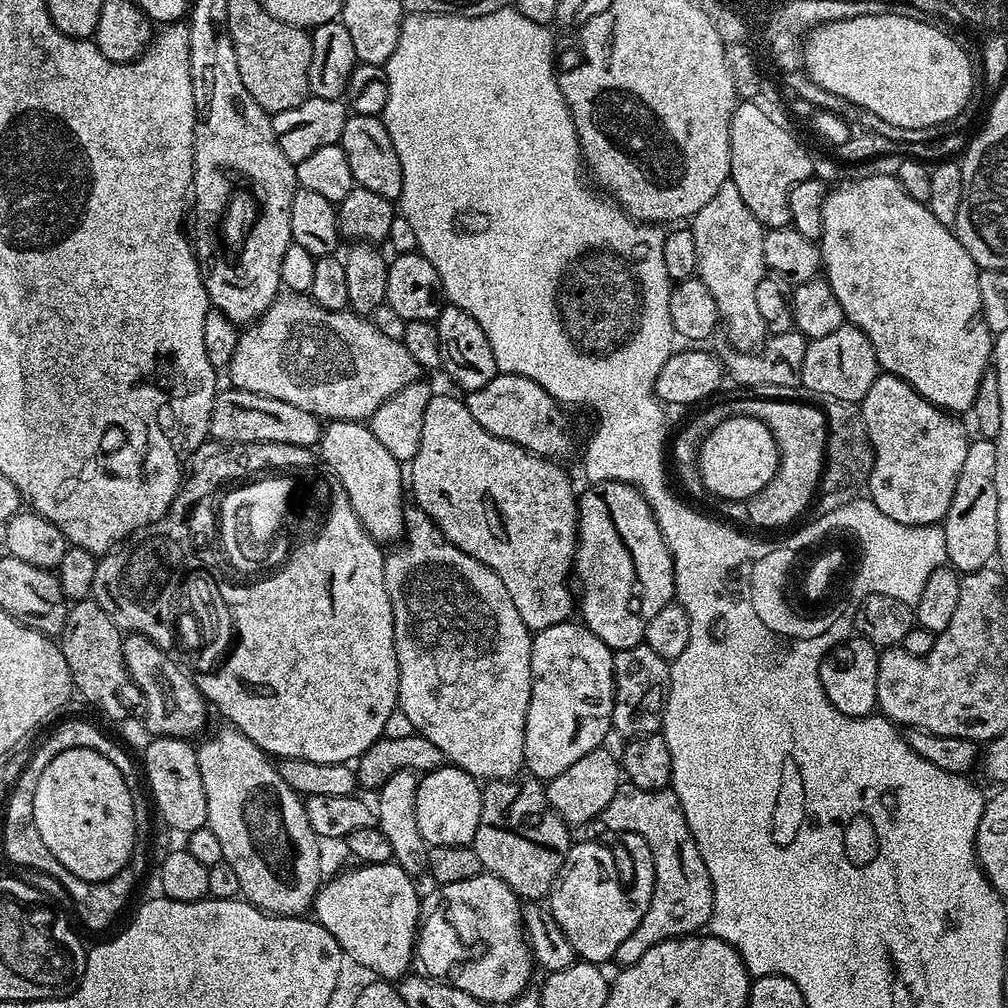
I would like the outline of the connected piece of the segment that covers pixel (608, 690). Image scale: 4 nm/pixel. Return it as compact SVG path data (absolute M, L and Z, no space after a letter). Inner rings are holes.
M565 622L558 626L543 628L542 631L535 633L532 637L532 693L530 694L528 713L526 714L524 768L541 782L552 780L558 774L562 774L562 770L566 770L566 766L574 766L574 762L578 762L578 758L582 758L582 754L590 754L590 750L601 747L607 741L604 739L607 738L608 732L611 733L613 731L612 697L614 695L614 680L610 675L612 672L612 661L614 659L613 649L608 648L606 642L602 642L602 638L598 638L589 628L585 628L583 623L572 623Z

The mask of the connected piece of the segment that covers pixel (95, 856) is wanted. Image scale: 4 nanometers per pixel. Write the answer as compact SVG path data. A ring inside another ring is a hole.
M90 749L66 750L58 754L58 758L54 758L54 762L50 762L50 766L46 766L36 779L31 801L34 822L38 826L38 834L42 834L42 842L46 842L50 854L54 854L54 858L58 858L58 862L62 862L72 876L88 880L91 884L102 882L114 878L114 874L118 874L118 870L122 870L132 859L132 851L138 843L134 802L118 767L102 754Z

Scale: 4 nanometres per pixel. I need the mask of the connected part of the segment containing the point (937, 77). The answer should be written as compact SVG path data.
M891 10L877 16L819 24L807 37L803 71L820 90L848 99L878 120L906 128L947 125L948 120L954 119L967 106L972 96L972 60L958 41L951 40L942 29L927 22L932 23L915 15L900 16L896 10Z

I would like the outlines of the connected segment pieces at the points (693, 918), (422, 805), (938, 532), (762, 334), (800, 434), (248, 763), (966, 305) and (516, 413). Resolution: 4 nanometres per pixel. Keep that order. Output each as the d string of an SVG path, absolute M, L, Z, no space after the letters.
M627 782L621 783L614 798L610 798L610 806L606 806L602 823L615 834L633 832L646 838L656 875L650 906L642 922L638 922L634 931L622 941L622 946L618 946L615 963L620 963L620 966L633 964L658 942L699 933L703 929L700 927L703 924L705 927L712 919L712 883L706 862L702 862L702 854L690 834L690 826L686 826L676 793L671 790L642 790Z
M445 766L433 772L423 773L419 781L416 817L418 830L422 830L422 838L425 842L429 846L471 845L478 830L478 818L482 814L484 797L476 777L466 774L461 768Z
M870 498L851 500L846 502L846 506L838 506L838 510L817 517L810 525L810 531L814 534L840 524L849 525L860 532L866 555L862 575L860 579L855 579L855 588L880 588L880 594L914 606L918 602L918 594L922 594L922 586L926 586L926 578L930 578L934 570L945 567L948 555L944 529L940 524L906 526L902 522L894 522L894 518L886 518L886 514L882 514L882 510L878 510Z
M729 180L724 183L718 194L702 206L695 216L691 217L690 227L694 234L694 246L698 246L698 279L714 294L714 302L720 311L723 327L728 327L728 336L732 339L731 347L742 352L759 349L766 340L766 329L762 314L758 314L758 305L754 294L758 282L766 274L762 242L766 231L763 224L750 214L738 186Z
M732 400L729 404L716 404L712 412L716 418L729 416L749 416L761 420L770 430L780 455L778 470L774 478L758 494L754 494L746 502L748 520L760 528L784 528L792 524L808 508L808 503L817 495L820 486L820 476L824 473L824 447L828 441L828 421L824 419L823 411L815 403L799 404L796 400Z
M223 726L213 736L205 735L196 748L202 790L206 790L207 828L222 842L224 860L238 873L240 896L277 918L304 916L313 907L322 883L318 833L306 822L304 800L282 778L279 767L254 741L238 729Z
M895 175L860 176L857 180L844 180L837 188L833 187L829 191L822 210L822 230L818 247L823 275L826 277L828 285L834 290L834 298L838 298L838 303L842 305L844 319L852 327L862 330L862 334L866 334L870 346L874 346L877 365L887 375L905 380L922 398L926 398L932 404L937 404L944 411L953 414L967 413L978 394L978 386L982 382L984 373L989 371L994 336L981 315L979 296L981 269L977 268L974 258L970 258L966 246L962 246L955 231L949 225L938 222L938 218L934 218L934 214L927 204L919 204L917 200L912 200L910 194L906 194L906 190L902 190Z
M513 372L497 374L493 380L486 382L486 386L467 393L466 403L470 414L474 414L474 422L478 422L478 426L482 426L487 432L498 438L522 446L536 456L561 458L560 456L568 456L572 452L572 428L568 425L567 418L564 417L565 409L546 390L542 390L542 386L538 386L538 382L534 382L530 378L516 376Z

